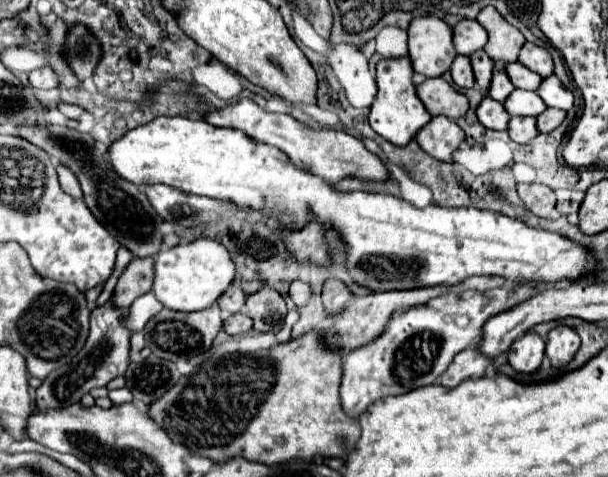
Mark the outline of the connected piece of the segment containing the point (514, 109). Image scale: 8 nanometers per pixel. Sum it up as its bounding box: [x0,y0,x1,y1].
[504,89,546,117]

